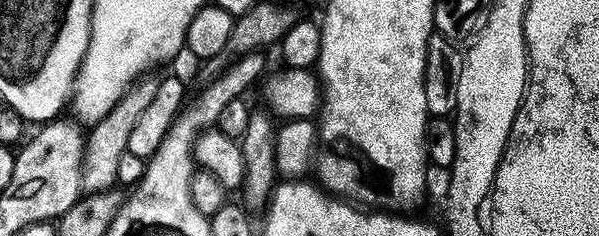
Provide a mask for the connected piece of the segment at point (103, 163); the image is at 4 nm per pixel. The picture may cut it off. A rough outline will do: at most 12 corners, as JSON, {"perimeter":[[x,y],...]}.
{"perimeter":[[144,78],[90,129],[83,191],[112,191],[160,81]]}

